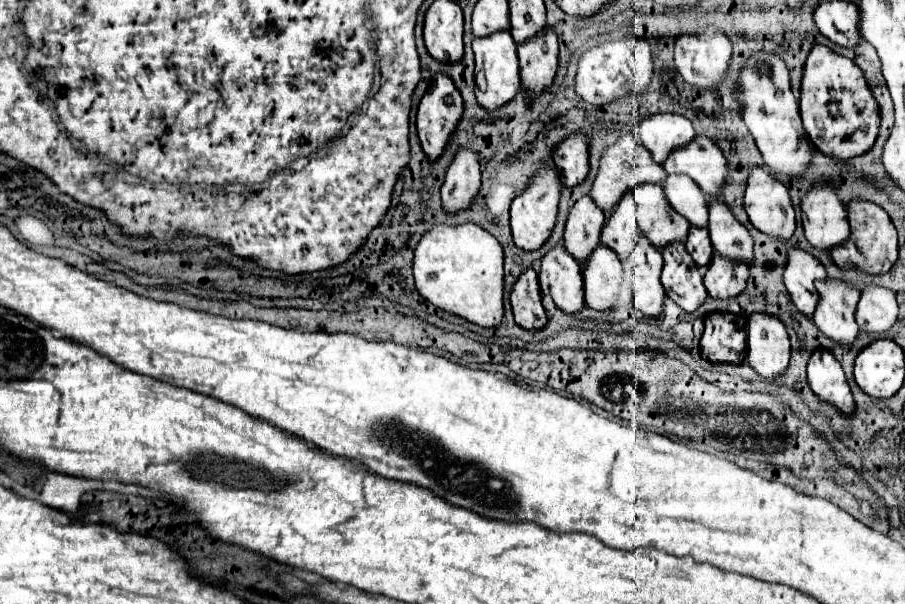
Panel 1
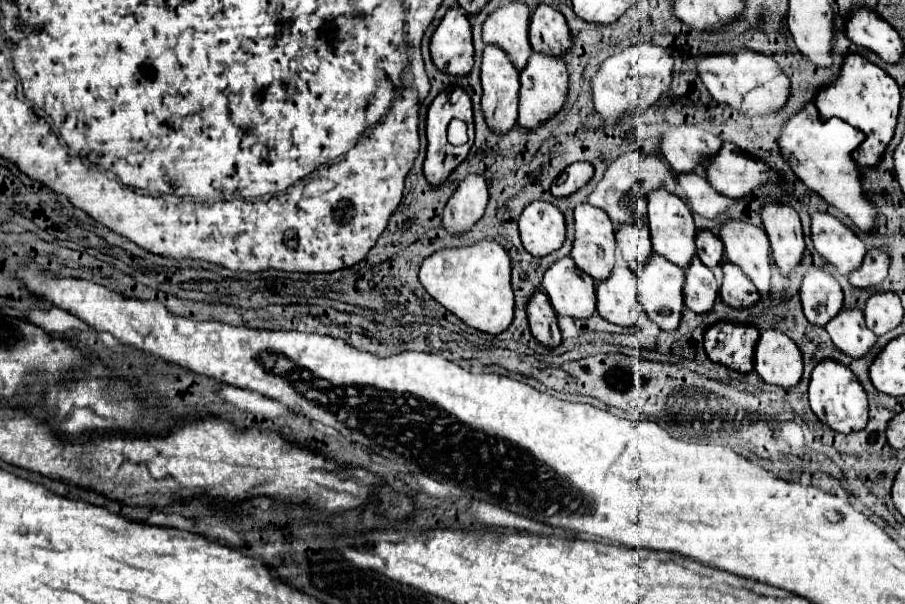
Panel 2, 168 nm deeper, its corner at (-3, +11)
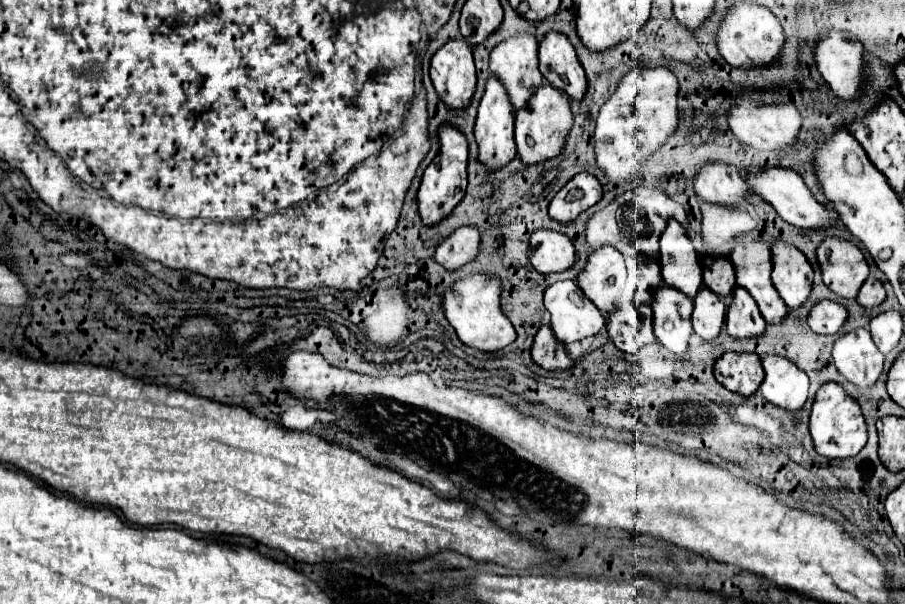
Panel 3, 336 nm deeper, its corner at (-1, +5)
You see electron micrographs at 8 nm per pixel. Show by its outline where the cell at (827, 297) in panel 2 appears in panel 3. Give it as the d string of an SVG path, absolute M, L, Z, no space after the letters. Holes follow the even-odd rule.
M821 299L819 303L815 303L811 307L807 323L815 333L833 335L839 331L839 327L843 325L845 319L847 319L847 311L843 305L829 301L829 299Z

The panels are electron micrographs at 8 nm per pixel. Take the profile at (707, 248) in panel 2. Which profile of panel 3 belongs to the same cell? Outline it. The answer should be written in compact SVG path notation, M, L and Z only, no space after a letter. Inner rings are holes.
M701 257L703 265L703 283L715 291L717 295L731 295L735 289L735 275L733 275L733 265L727 257Z

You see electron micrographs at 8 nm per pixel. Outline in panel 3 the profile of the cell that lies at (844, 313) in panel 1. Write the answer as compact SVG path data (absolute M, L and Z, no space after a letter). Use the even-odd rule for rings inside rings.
M855 329L841 335L833 345L835 367L851 383L871 387L883 369L883 353L877 351L869 329Z

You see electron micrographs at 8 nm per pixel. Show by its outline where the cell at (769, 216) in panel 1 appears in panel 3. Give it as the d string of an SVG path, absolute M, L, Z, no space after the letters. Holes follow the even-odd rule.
M777 239L771 243L773 255L773 285L787 307L799 307L813 283L813 267L807 257L789 241Z

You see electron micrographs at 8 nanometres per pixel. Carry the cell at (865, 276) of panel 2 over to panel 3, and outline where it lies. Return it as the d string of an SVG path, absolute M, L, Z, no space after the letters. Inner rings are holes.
M863 283L863 287L857 293L857 301L863 307L873 307L879 305L885 299L885 289L883 283Z

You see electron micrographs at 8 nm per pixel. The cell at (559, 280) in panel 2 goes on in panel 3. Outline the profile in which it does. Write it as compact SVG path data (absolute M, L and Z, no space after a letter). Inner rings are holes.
M557 281L545 289L545 309L551 313L551 329L561 343L595 335L605 317L585 297L575 281Z

